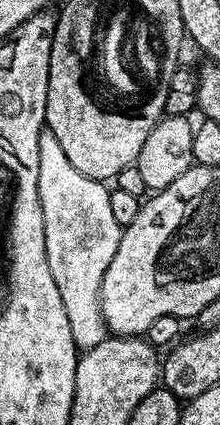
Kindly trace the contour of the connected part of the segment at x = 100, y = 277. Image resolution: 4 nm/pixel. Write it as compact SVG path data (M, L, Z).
M44 128L40 132L38 147L40 148L40 168L36 172L36 193L40 196L42 207L44 256L48 260L50 281L56 284L58 298L64 300L66 329L72 332L75 347L89 348L100 344L108 337L106 321L102 319L100 312L100 284L104 280L104 272L108 272L108 264L112 264L112 256L116 256L123 227L118 226L112 216L112 208L108 204L110 190L103 183L84 176L84 172L72 168L72 160L64 156L64 148L60 148L60 140L56 140L56 136L49 128Z

